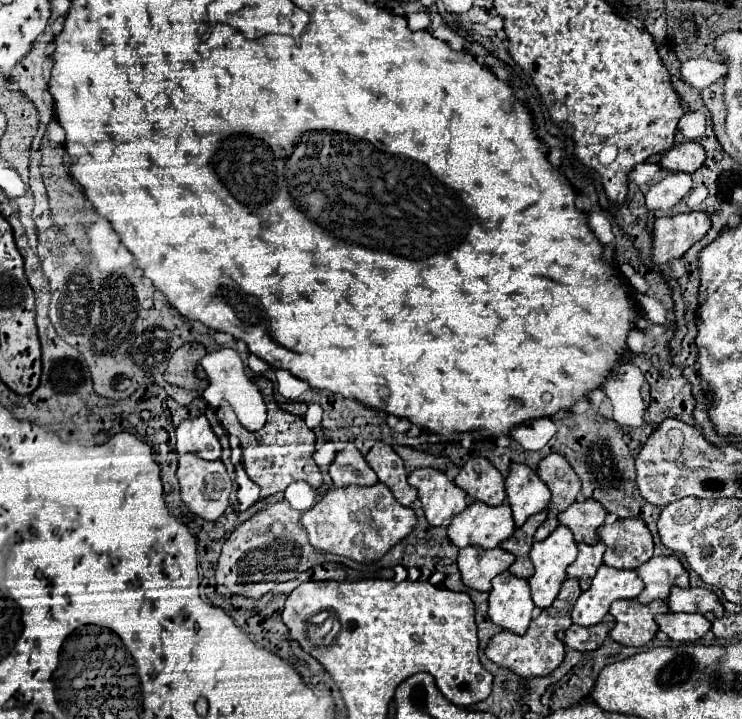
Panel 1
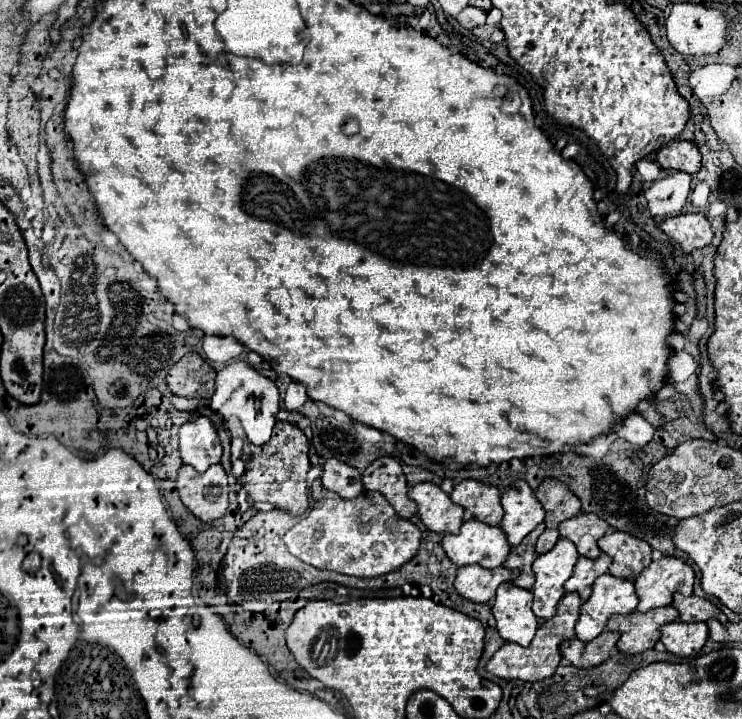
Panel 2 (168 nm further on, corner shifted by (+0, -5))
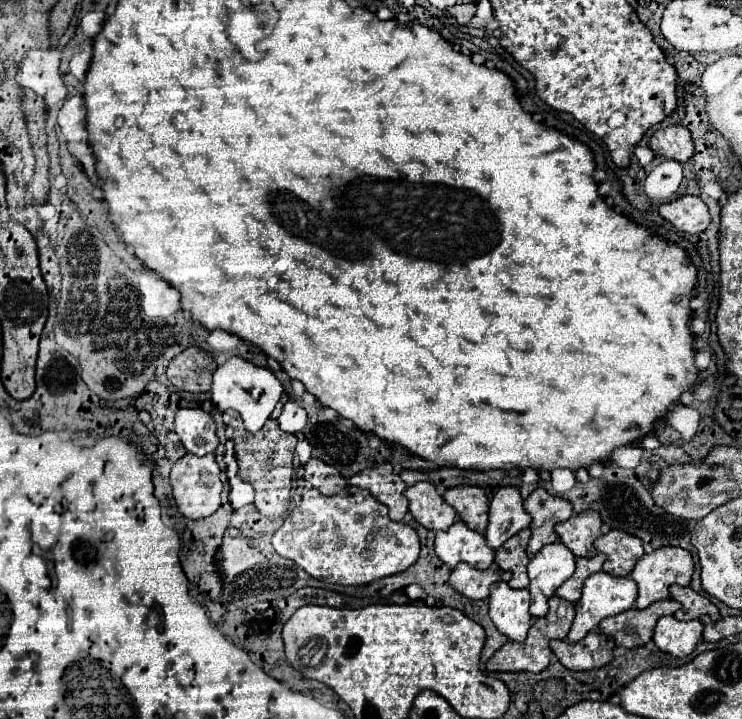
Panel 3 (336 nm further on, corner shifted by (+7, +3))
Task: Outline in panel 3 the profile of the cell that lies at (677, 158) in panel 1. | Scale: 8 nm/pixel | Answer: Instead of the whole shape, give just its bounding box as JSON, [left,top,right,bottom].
[649,124,695,162]

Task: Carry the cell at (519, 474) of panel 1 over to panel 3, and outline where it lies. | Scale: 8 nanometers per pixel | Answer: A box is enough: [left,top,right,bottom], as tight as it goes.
[485,488,531,550]

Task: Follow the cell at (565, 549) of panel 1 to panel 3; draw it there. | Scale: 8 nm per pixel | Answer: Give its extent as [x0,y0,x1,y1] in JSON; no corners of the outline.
[529,544,575,618]

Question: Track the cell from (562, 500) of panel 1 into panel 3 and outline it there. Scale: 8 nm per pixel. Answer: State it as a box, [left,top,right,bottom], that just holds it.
[525,488,573,554]

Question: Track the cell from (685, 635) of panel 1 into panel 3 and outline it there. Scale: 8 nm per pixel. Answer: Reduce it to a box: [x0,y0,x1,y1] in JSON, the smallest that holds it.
[653,616,703,658]

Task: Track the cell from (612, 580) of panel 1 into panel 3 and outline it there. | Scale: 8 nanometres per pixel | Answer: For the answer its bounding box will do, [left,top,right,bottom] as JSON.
[567,572,637,642]

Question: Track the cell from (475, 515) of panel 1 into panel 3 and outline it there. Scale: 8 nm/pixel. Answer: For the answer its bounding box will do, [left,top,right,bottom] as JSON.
[435,522,495,570]

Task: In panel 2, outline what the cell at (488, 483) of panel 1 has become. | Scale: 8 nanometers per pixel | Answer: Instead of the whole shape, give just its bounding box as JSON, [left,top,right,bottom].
[450,480,502,524]

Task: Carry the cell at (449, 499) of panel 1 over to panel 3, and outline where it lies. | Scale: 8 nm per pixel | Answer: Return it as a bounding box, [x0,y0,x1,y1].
[403,482,457,530]

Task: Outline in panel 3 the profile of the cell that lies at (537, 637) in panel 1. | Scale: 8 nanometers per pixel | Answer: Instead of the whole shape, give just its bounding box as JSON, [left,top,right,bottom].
[487,596,575,672]

